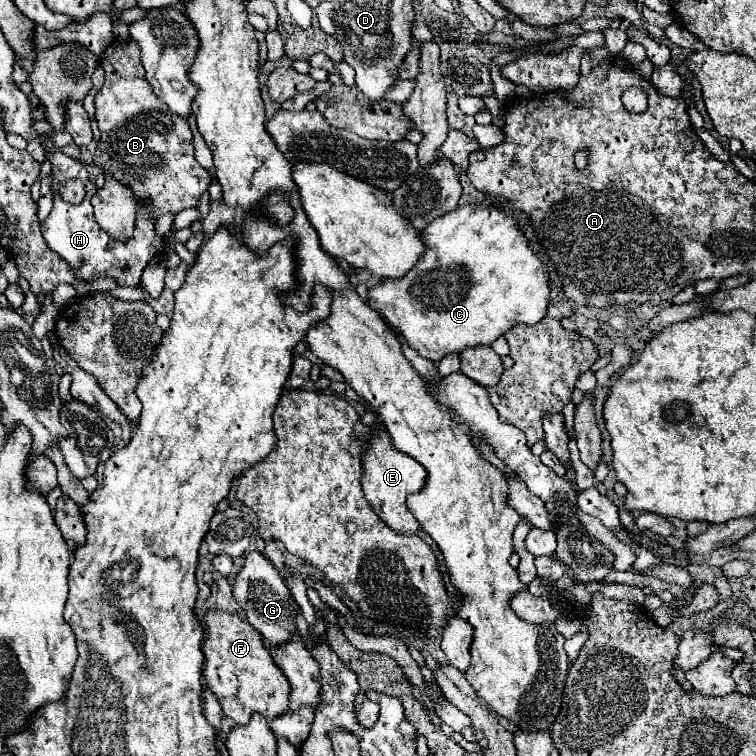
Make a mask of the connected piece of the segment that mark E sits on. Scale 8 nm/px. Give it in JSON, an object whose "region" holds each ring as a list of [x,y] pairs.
{"region":[[[379,431],[379,437],[369,441],[367,453],[363,455],[363,491],[365,499],[371,503],[373,511],[379,515],[381,521],[385,521],[391,529],[395,529],[401,535],[417,535],[419,523],[407,509],[407,495],[419,493],[425,487],[427,471],[421,463],[417,463],[413,457],[401,453],[393,447],[389,435],[385,431]]]}

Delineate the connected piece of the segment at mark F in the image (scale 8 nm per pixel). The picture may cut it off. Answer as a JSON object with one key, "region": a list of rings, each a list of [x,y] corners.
{"region":[[[209,611],[205,615],[207,639],[203,643],[205,667],[203,677],[209,691],[217,697],[223,713],[237,725],[247,725],[253,713],[275,719],[289,709],[291,685],[285,673],[275,665],[259,631],[255,631],[237,613]]]}

